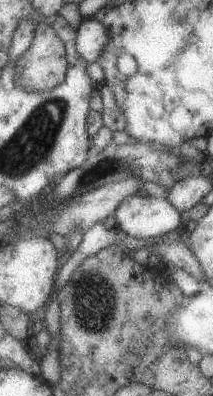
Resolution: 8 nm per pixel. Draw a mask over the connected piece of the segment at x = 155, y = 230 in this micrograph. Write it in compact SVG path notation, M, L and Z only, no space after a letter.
M136 194L128 197L118 211L114 213L117 226L127 232L132 237L140 239L160 238L167 235L173 235L176 229L182 225L184 215L169 197L147 196Z

